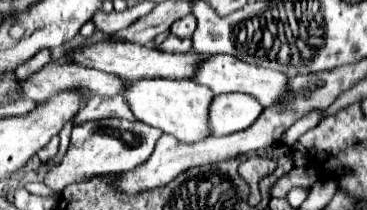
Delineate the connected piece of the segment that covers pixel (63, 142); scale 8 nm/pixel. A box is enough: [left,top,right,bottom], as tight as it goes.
[50,120,74,164]

